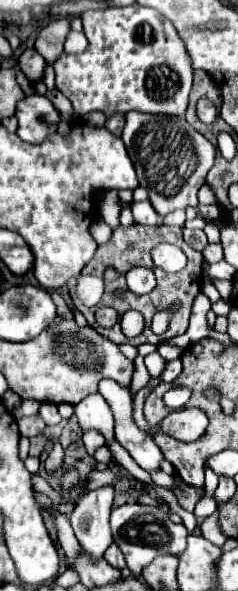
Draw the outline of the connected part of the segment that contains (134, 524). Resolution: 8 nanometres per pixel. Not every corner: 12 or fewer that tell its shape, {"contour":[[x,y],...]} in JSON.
{"contour":[[155,505],[111,513],[113,539],[133,575],[157,555],[181,555],[185,525]]}

